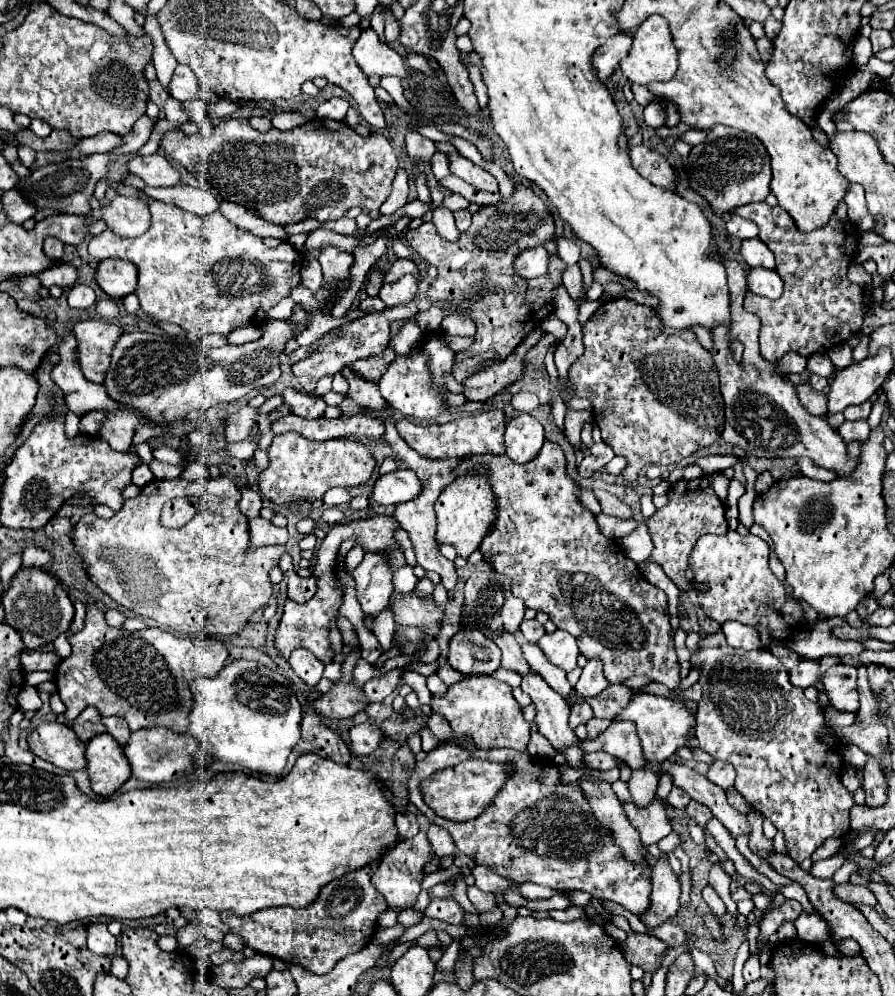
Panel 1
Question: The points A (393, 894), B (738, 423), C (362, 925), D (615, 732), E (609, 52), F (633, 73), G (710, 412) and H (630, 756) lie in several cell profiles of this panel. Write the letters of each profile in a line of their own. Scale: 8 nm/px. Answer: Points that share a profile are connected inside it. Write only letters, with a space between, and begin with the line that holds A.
A
B
C
D H
E
F
G

